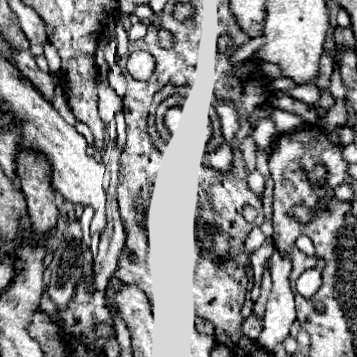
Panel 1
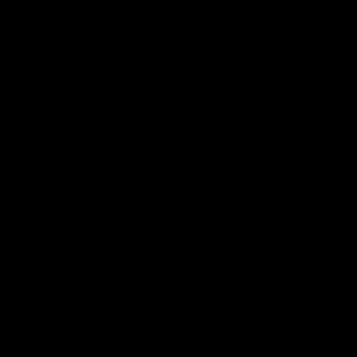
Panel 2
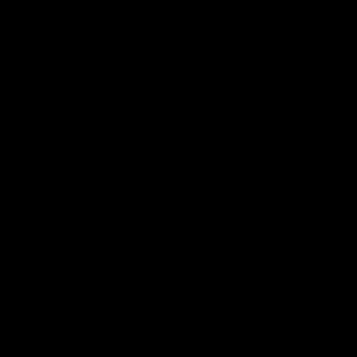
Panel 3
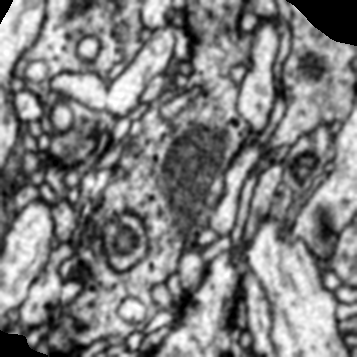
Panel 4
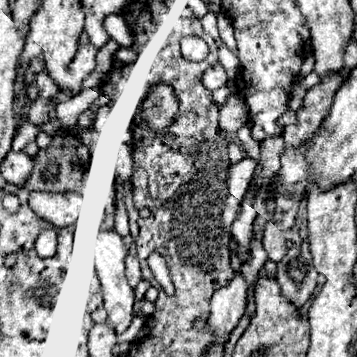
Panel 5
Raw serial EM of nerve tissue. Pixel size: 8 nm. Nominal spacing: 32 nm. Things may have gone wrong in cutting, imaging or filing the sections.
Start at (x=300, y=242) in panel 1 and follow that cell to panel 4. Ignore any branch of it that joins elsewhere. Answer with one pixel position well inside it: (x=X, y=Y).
(x=153, y=59)

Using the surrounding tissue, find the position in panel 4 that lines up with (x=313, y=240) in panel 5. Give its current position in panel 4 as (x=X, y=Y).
(x=318, y=195)

